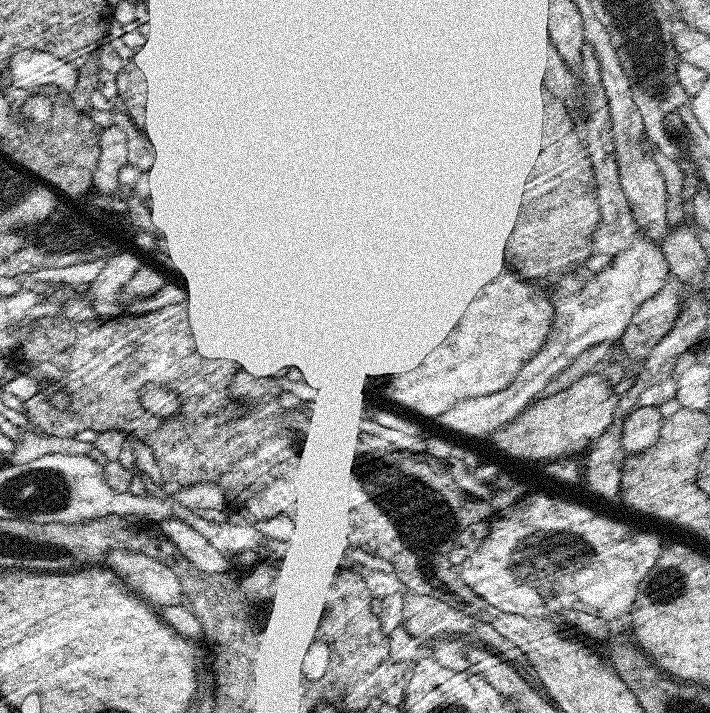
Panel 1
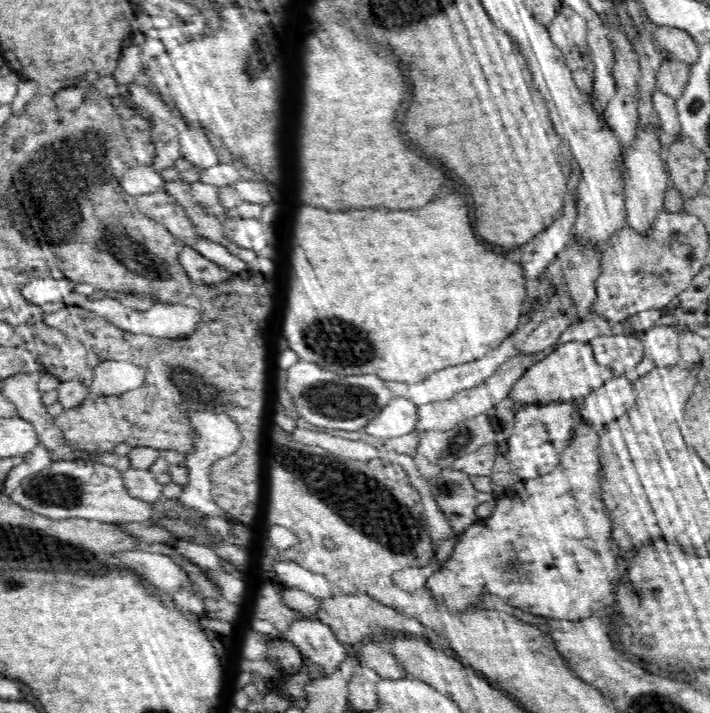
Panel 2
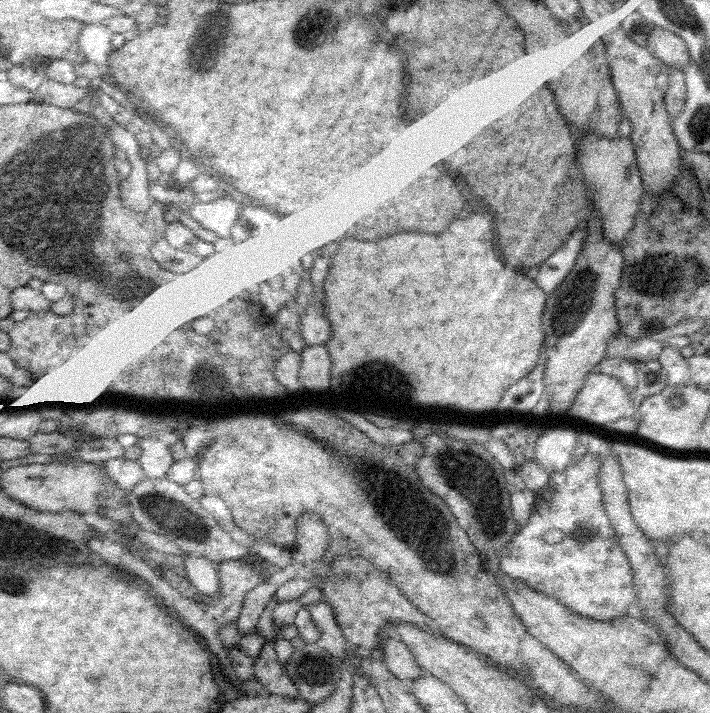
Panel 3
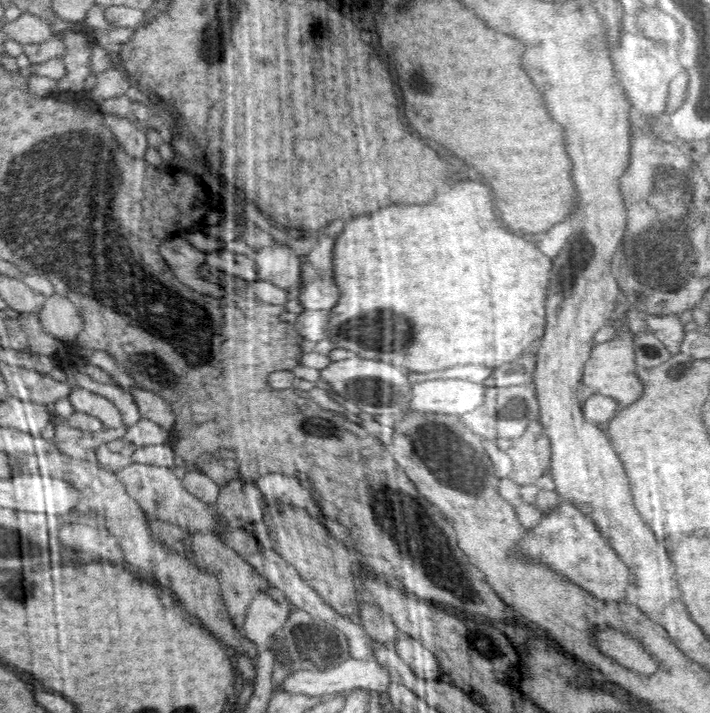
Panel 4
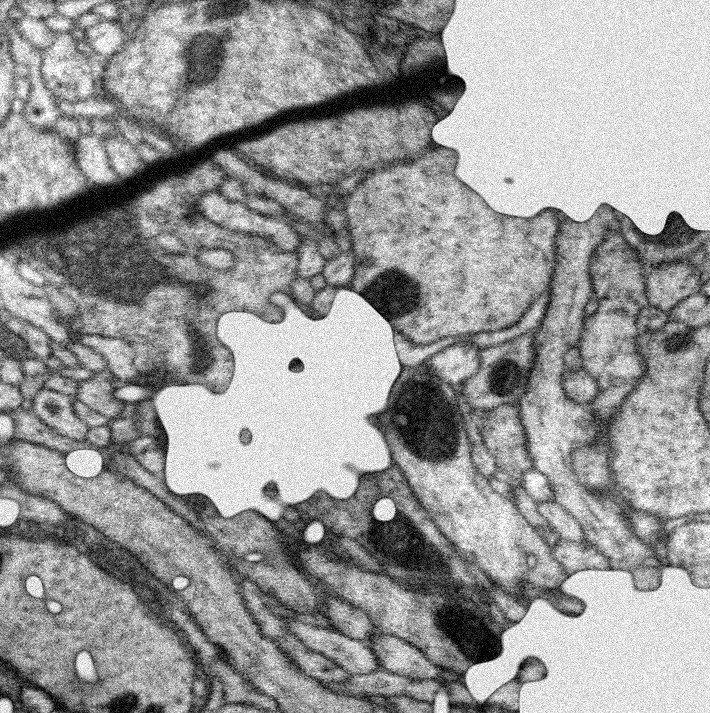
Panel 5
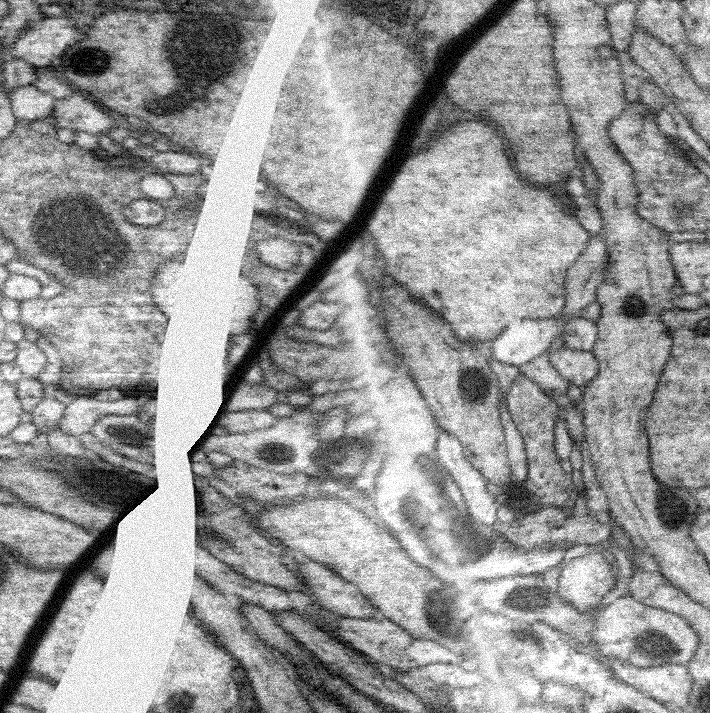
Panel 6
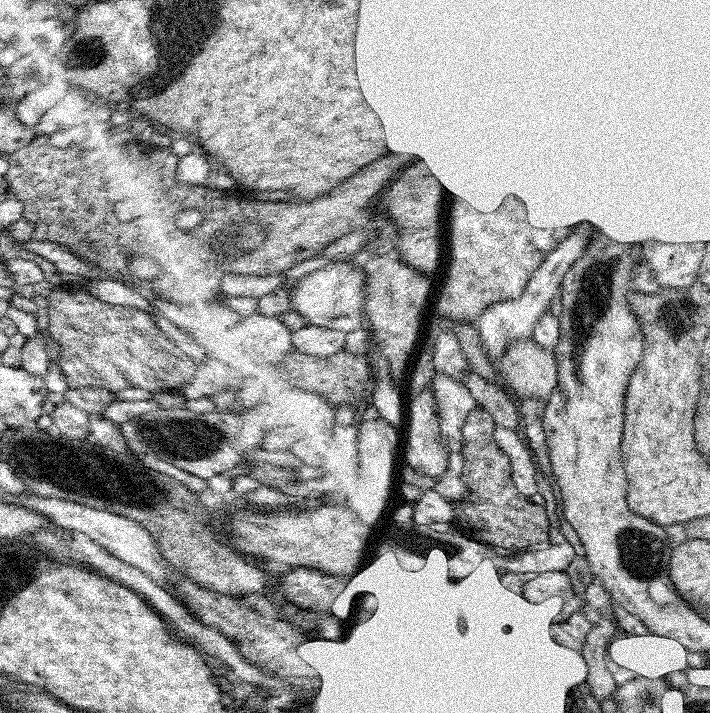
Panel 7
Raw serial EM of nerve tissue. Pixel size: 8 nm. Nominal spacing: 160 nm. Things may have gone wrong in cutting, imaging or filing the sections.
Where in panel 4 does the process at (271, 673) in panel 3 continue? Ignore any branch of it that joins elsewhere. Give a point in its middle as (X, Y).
(237, 582)

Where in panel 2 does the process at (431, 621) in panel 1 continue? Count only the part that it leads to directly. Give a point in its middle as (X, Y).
(355, 618)

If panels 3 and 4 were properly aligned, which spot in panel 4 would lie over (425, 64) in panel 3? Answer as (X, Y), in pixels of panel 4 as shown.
(424, 88)

